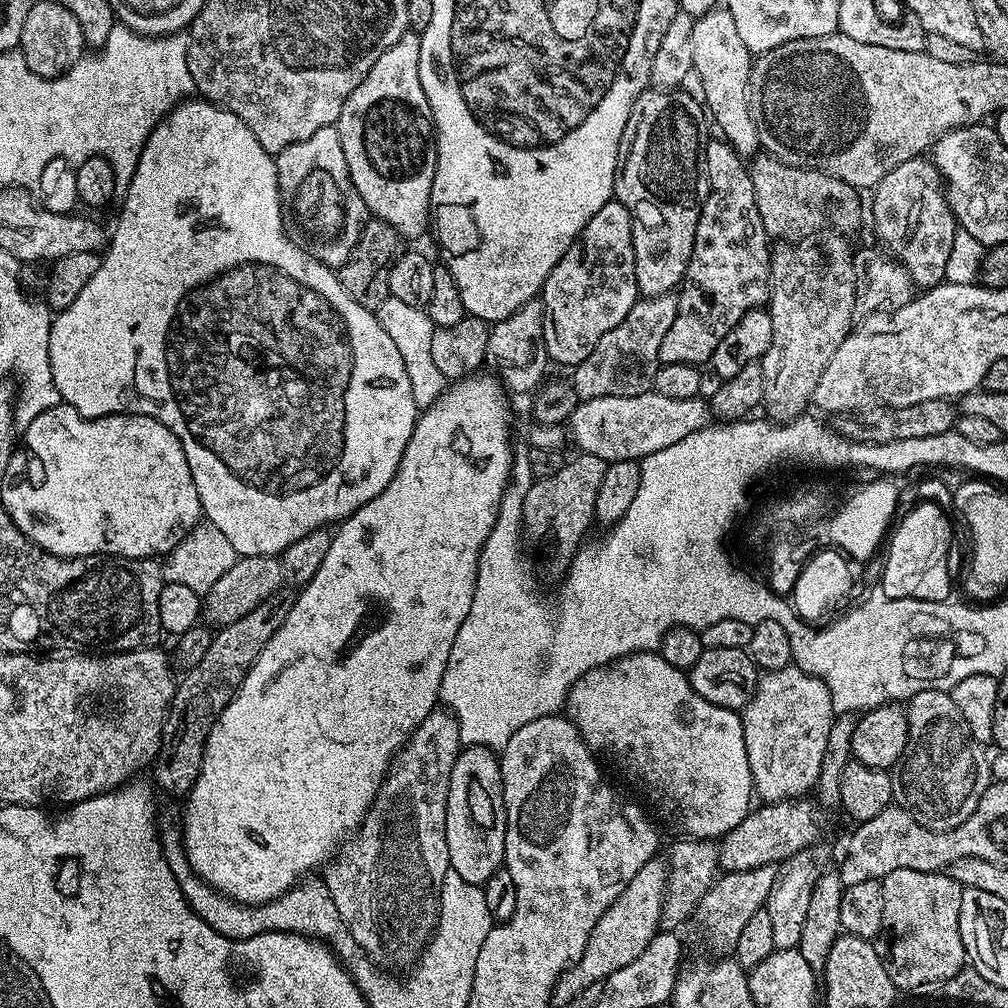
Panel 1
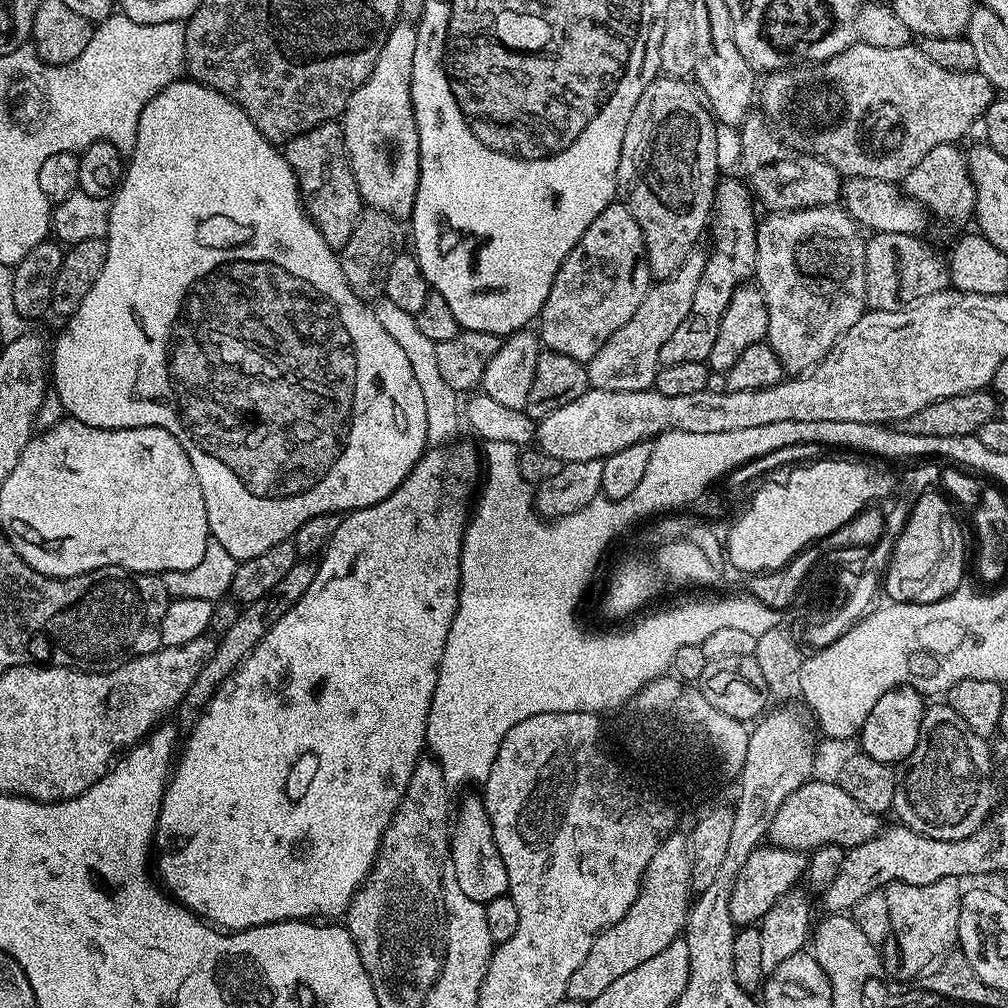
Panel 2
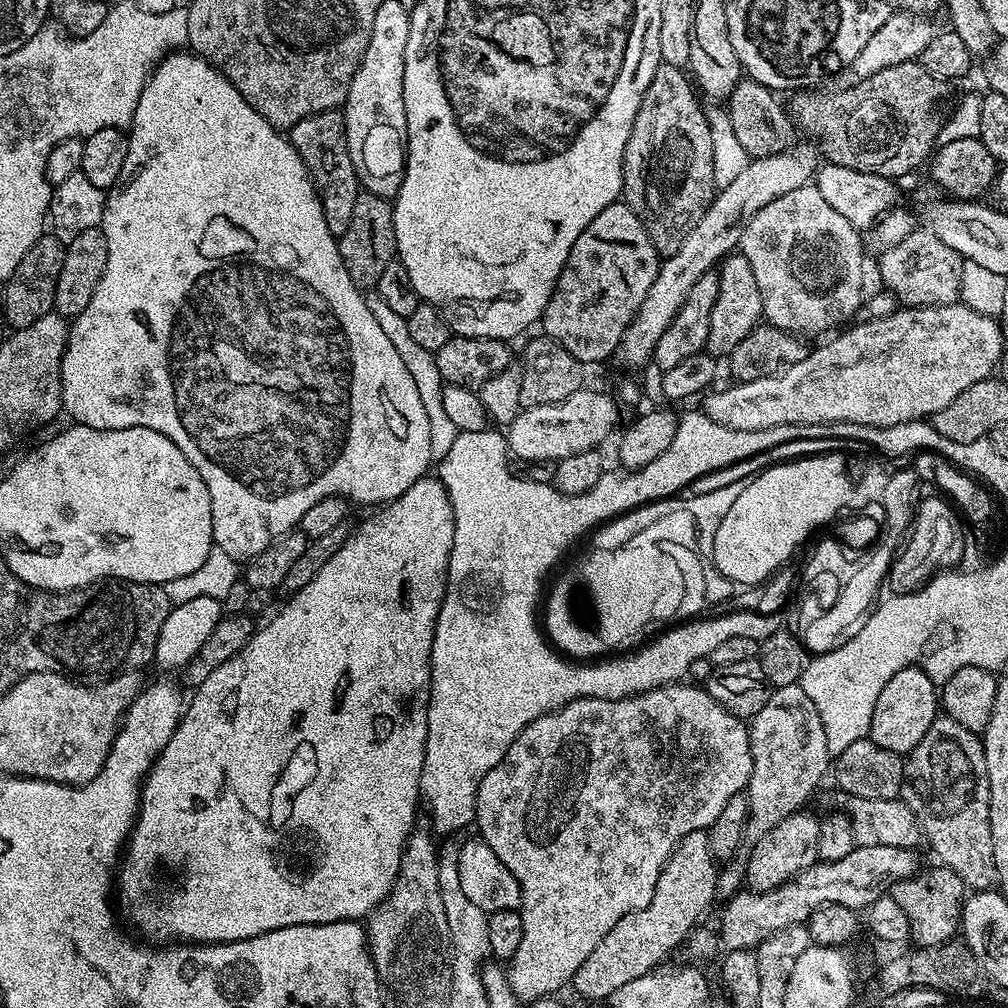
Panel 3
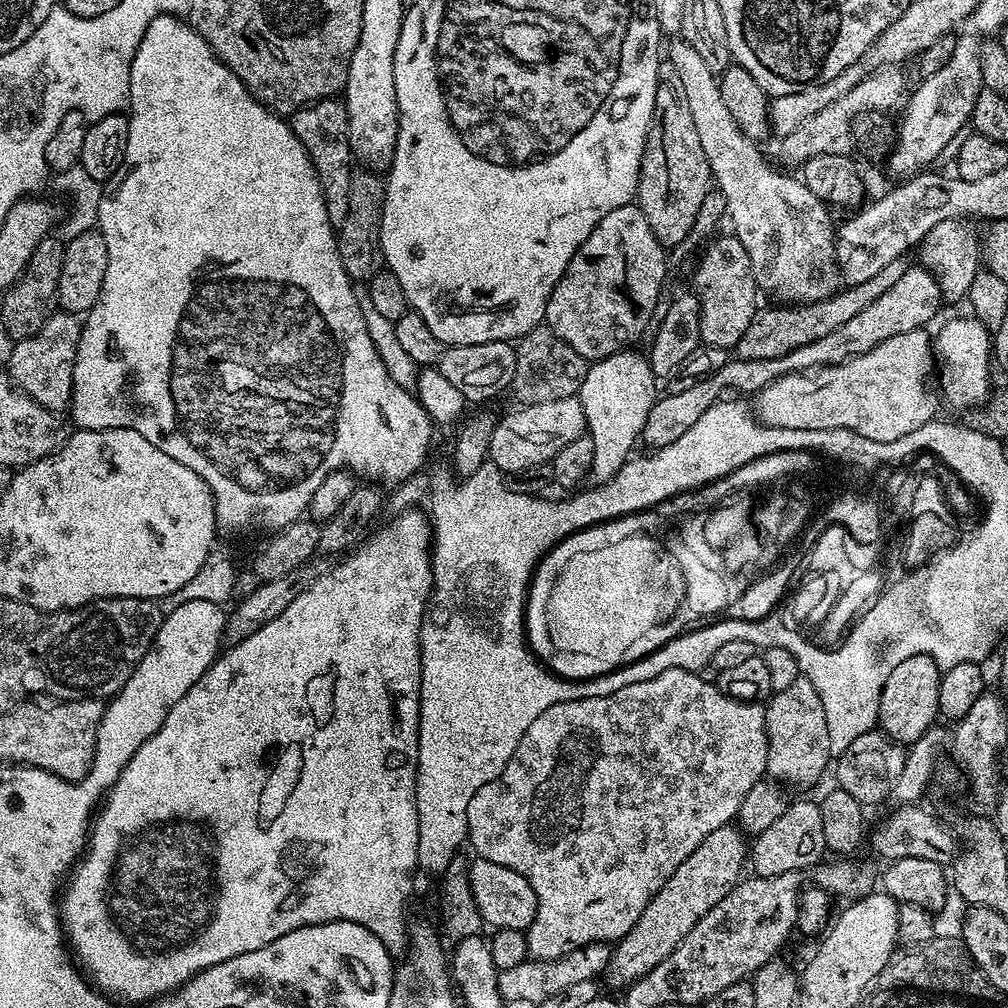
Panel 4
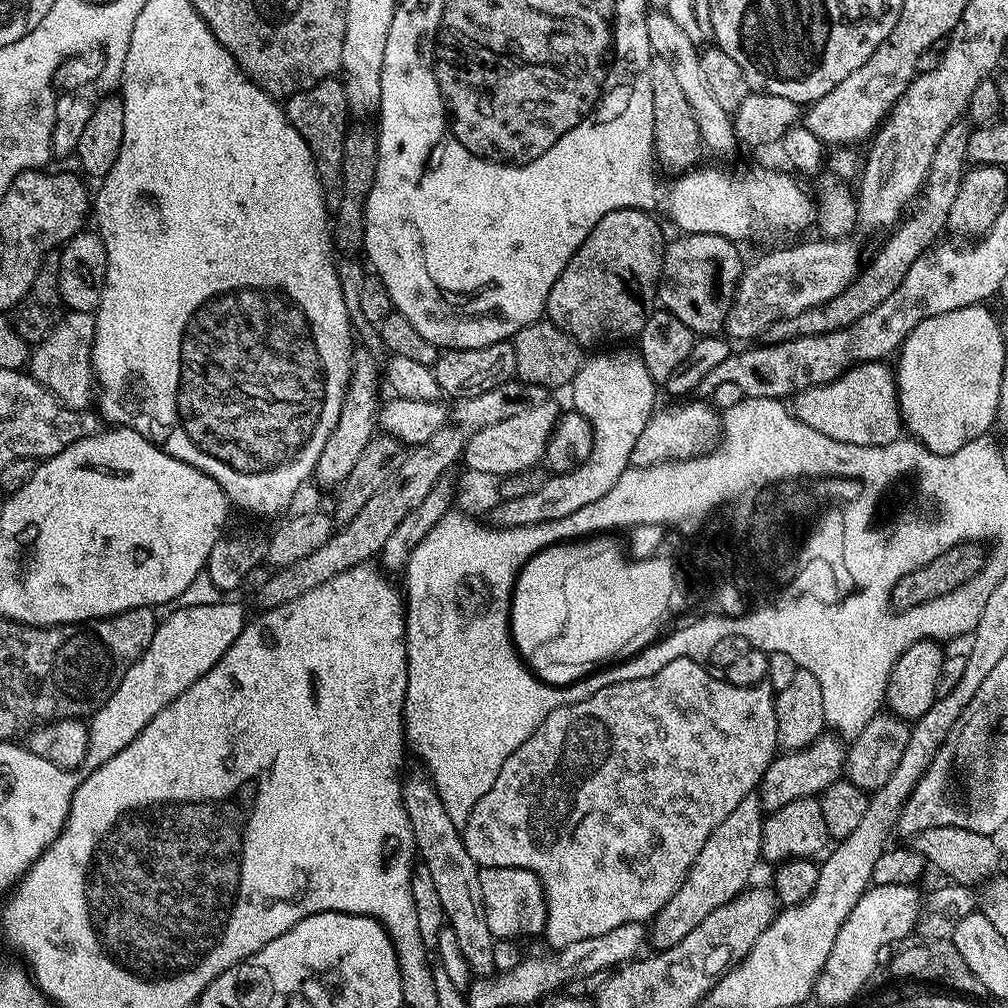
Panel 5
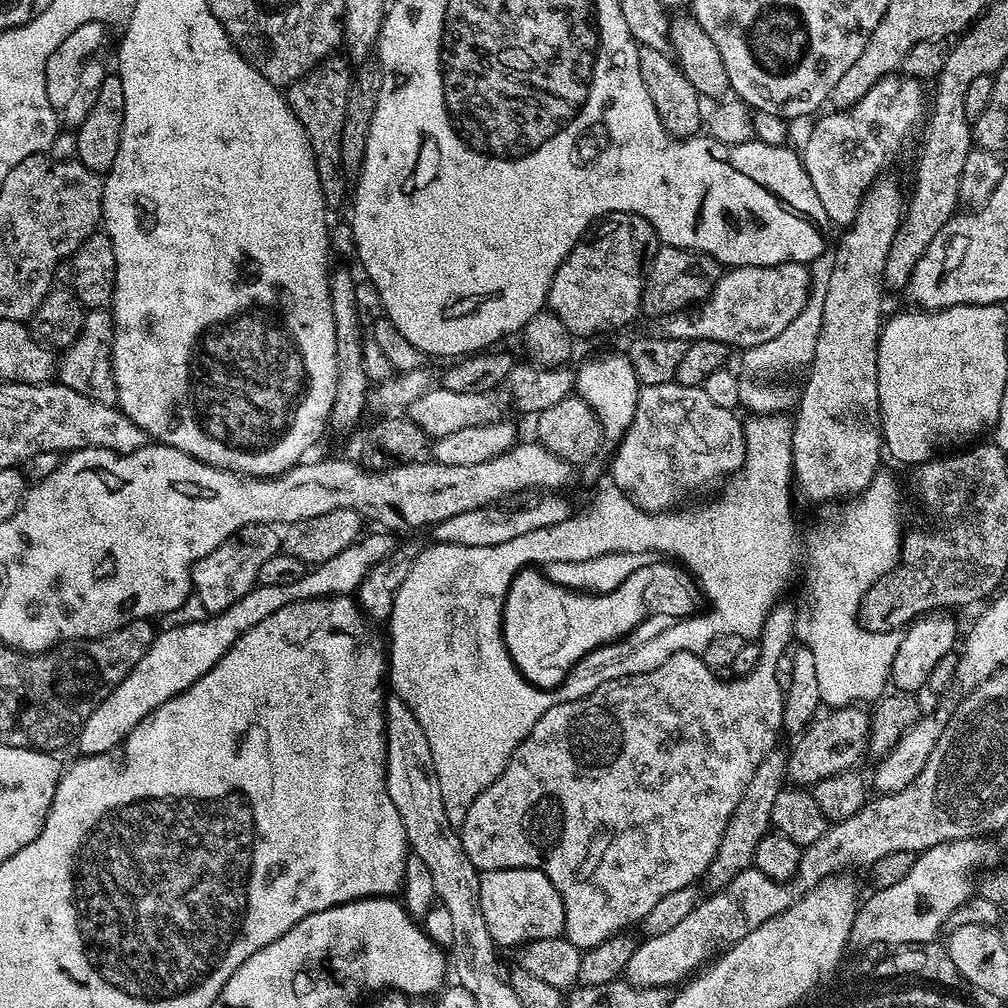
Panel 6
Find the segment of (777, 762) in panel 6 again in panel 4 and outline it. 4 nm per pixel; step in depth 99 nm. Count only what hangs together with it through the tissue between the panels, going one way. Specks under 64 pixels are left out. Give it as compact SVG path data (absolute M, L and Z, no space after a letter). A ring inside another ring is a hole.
M723 824L718 830L706 834L698 850L694 850L694 854L690 854L690 858L686 858L686 862L682 862L682 866L678 866L670 878L666 878L662 890L658 890L646 910L642 910L642 918L634 922L623 938L615 941L606 969L609 986L627 989L635 980L650 974L650 970L654 970L662 958L670 955L678 942L682 942L682 938L694 930L696 923L710 910L714 910L714 906L718 906L726 894L730 894L730 890L741 879L740 871L746 868L749 852L744 833L732 824Z

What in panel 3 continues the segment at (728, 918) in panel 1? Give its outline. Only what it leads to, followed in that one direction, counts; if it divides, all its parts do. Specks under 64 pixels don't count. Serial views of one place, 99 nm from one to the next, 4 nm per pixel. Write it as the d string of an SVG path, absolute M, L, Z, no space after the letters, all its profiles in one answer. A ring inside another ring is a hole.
M801 810L782 818L774 830L770 830L761 840L751 845L752 853L746 856L746 884L751 891L769 892L782 886L788 880L818 860L818 830L820 820L812 817L808 810Z

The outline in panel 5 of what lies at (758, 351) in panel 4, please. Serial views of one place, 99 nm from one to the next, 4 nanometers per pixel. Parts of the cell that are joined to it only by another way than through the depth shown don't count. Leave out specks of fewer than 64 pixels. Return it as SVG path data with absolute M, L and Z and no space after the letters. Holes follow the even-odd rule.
M965 123L955 124L942 136L938 147L934 150L931 159L930 170L924 182L921 192L915 201L913 210L901 221L901 224L891 231L892 235L884 246L875 254L872 262L865 265L856 280L846 288L838 298L830 298L822 306L814 306L810 310L802 310L802 314L794 314L794 318L786 318L782 322L774 322L766 333L769 344L777 344L783 340L793 340L799 336L817 336L827 332L837 332L843 328L849 328L858 318L870 314L890 294L898 290L906 278L907 271L914 266L914 262L922 256L926 249L932 247L939 236L945 231L948 212L956 198L959 184L968 166L967 142L969 140L969 127Z

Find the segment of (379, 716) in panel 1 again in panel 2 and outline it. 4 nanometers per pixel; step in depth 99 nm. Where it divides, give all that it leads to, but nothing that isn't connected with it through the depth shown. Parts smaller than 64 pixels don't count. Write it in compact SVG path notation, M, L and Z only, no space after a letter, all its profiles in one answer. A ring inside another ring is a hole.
M441 446L425 451L398 490L391 492L382 502L349 512L341 519L338 530L334 530L334 538L330 538L319 557L314 582L310 582L306 594L302 594L302 598L298 598L282 618L272 621L267 634L204 705L191 725L188 741L185 744L183 741L156 819L154 868L160 871L159 883L177 904L211 922L217 929L243 932L246 928L277 924L283 920L343 917L354 894L368 878L384 831L402 802L410 774L414 774L414 766L426 748L424 735L430 702L434 698L446 634L450 634L450 622L454 620L458 606L460 555L464 529L470 519L470 501L478 480L478 464L476 468L476 456L470 449L449 448Z

